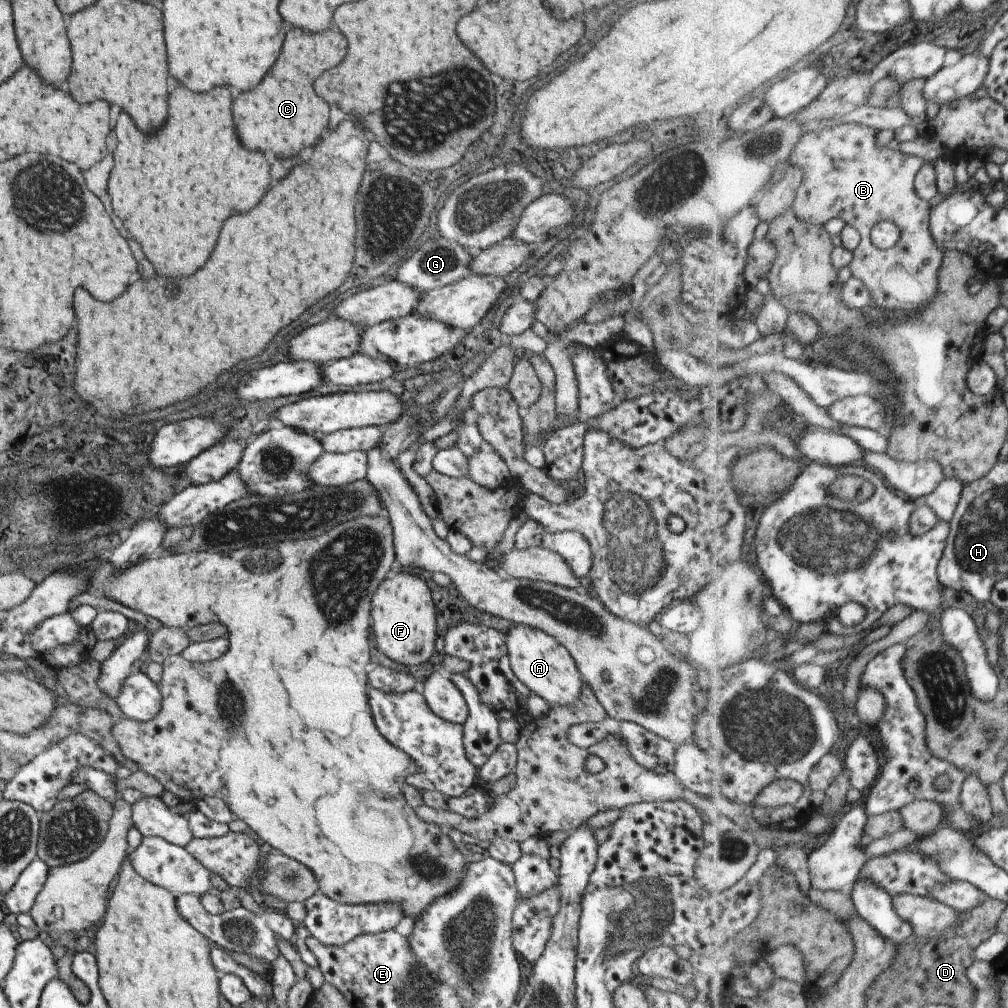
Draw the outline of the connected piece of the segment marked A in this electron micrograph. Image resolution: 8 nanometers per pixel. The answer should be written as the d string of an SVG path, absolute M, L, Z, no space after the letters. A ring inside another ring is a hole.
M516 624L506 634L508 638L505 644L512 672L531 694L546 700L550 707L572 706L580 698L583 688L580 672L570 652L553 636L523 624Z

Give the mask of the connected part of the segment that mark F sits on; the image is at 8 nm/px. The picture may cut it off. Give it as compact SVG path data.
M412 571L385 578L371 600L371 627L376 649L404 666L421 665L433 656L436 644L436 609L426 580Z

